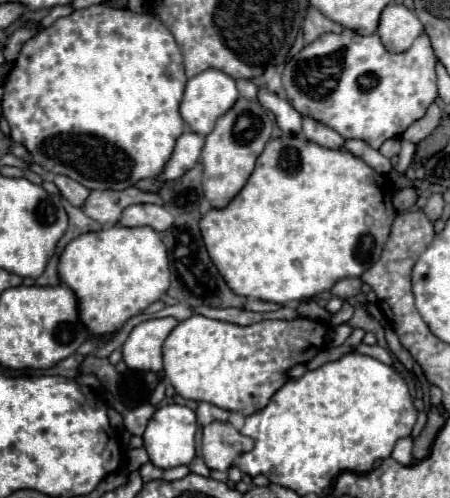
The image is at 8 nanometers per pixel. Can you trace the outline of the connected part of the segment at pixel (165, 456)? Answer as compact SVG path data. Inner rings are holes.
M185 405L159 407L149 419L147 429L143 433L143 443L149 455L149 461L159 469L189 465L191 459L195 457L195 431L197 431L197 421L195 421L195 413L189 407Z

